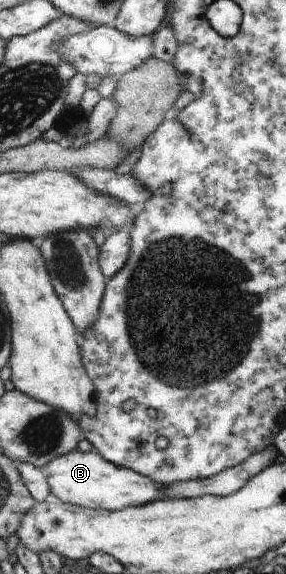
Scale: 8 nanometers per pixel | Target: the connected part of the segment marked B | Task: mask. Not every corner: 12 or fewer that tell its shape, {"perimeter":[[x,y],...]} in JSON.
{"perimeter":[[80,449],[50,461],[54,500],[110,512],[168,487]]}

